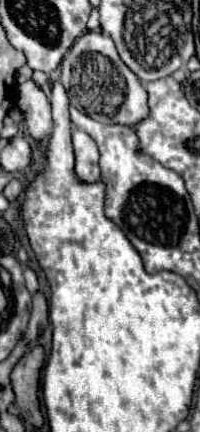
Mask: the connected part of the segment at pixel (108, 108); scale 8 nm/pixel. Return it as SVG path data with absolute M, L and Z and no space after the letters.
M87 31L65 53L61 65L61 83L67 89L71 105L85 111L99 123L137 125L147 115L147 91L135 73L121 61L115 43L107 33Z

